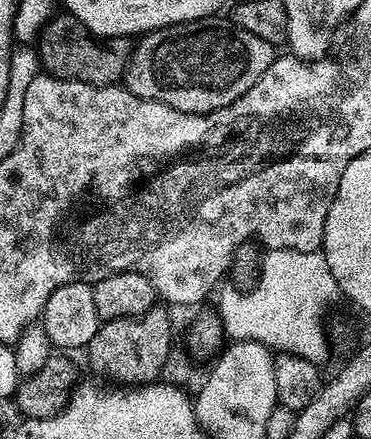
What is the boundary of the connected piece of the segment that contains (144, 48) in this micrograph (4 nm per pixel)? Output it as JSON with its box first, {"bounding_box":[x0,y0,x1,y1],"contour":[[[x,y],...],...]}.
{"bounding_box":[125,20,276,113],"contour":[[[218,20],[185,21],[145,34],[139,40],[142,42],[133,46],[125,88],[137,97],[159,101],[185,113],[211,113],[240,99],[268,71],[276,49],[260,35]]]}

